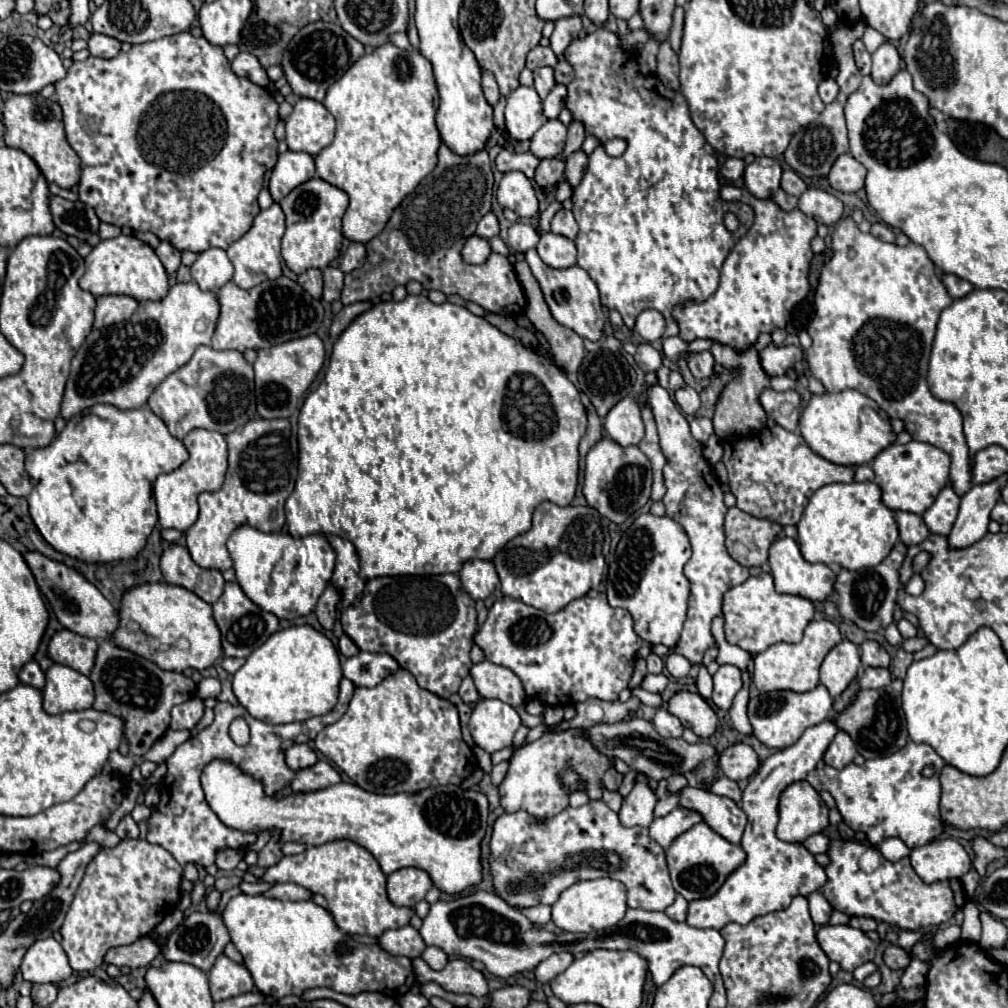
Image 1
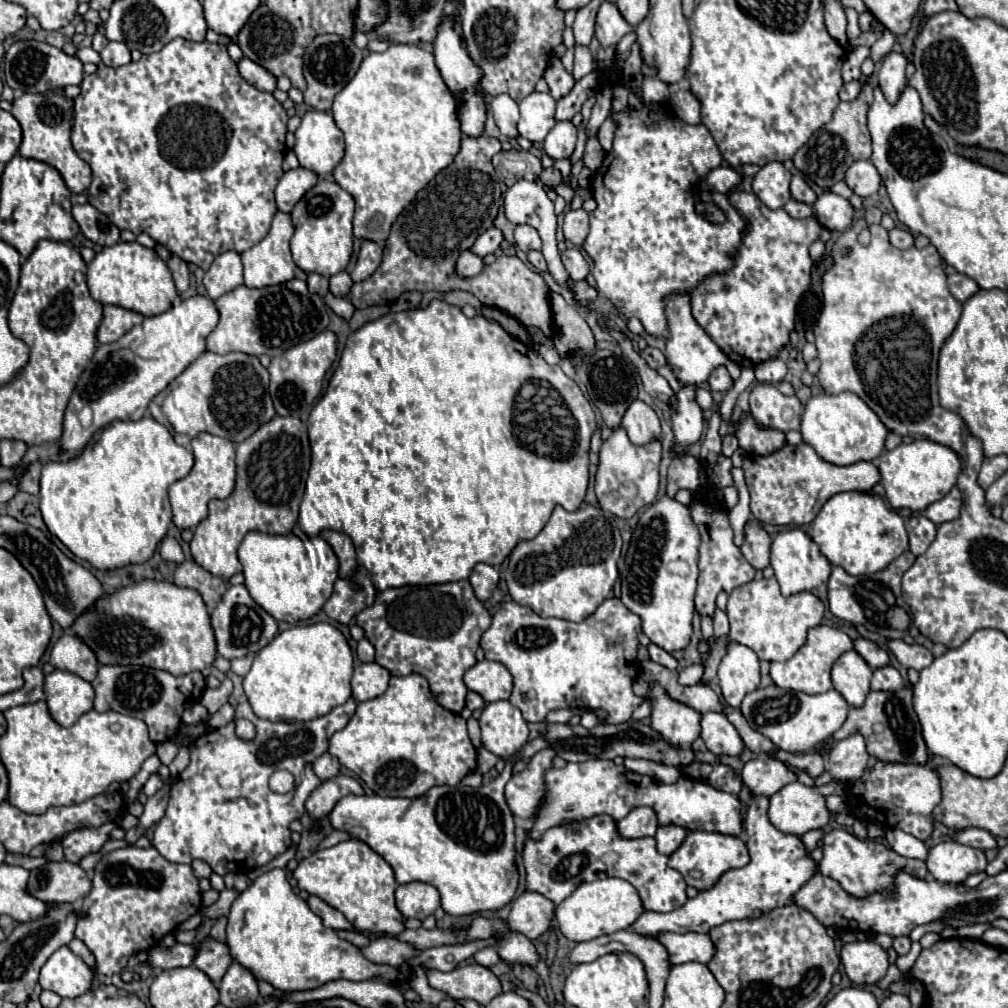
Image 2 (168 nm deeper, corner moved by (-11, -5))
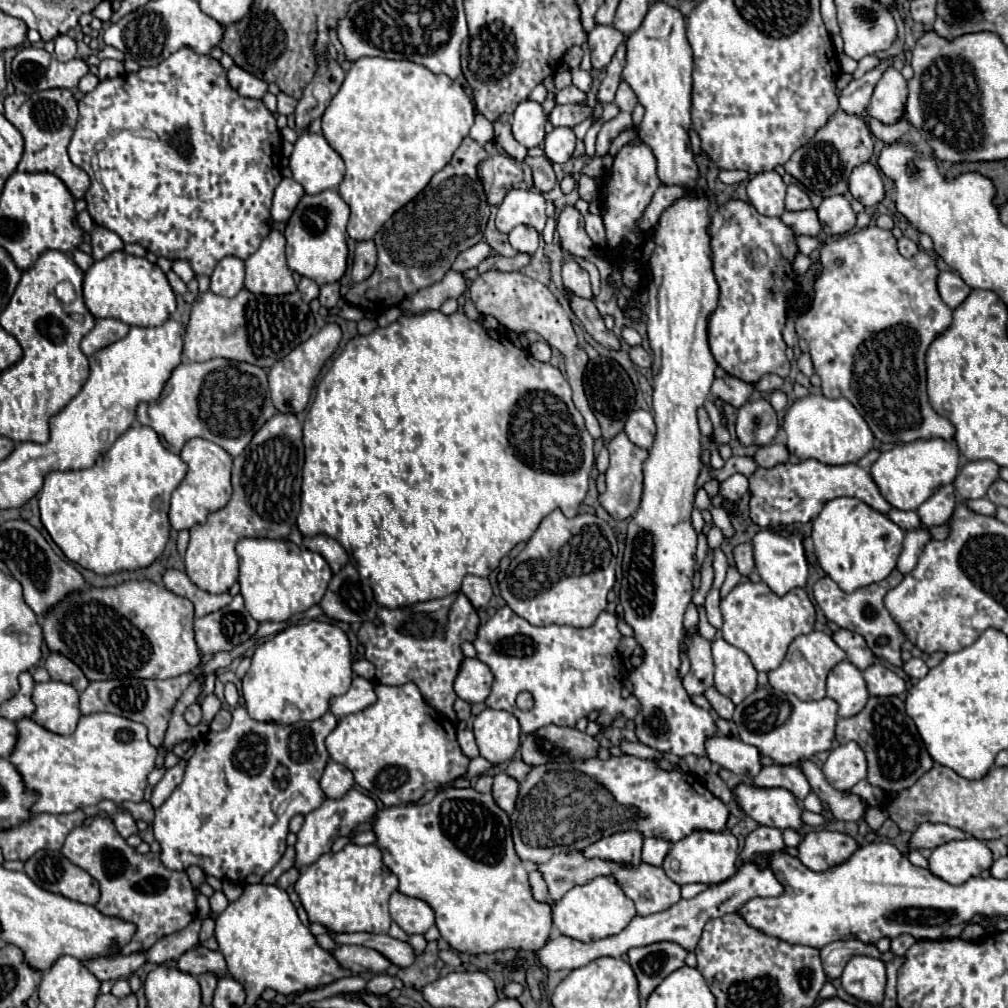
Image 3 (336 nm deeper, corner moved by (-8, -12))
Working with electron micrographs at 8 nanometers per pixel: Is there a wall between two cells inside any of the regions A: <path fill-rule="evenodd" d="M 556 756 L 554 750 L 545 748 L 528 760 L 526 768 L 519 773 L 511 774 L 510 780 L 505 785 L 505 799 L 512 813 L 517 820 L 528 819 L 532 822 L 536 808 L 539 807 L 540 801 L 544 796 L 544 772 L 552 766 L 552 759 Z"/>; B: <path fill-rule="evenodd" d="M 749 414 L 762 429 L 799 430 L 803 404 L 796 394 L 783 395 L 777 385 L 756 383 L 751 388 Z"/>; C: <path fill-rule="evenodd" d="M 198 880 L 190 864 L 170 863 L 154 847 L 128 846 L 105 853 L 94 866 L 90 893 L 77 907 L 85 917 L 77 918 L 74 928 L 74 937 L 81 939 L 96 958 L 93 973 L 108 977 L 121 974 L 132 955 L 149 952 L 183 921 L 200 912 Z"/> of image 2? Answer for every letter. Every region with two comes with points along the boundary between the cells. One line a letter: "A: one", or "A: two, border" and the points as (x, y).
A: one
B: one
C: one

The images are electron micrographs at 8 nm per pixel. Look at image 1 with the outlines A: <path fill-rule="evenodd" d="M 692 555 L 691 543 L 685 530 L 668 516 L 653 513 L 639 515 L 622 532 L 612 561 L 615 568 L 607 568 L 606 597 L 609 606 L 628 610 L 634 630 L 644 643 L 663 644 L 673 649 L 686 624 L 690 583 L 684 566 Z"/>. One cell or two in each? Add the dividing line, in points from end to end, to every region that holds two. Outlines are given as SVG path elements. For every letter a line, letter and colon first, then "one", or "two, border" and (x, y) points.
A: one

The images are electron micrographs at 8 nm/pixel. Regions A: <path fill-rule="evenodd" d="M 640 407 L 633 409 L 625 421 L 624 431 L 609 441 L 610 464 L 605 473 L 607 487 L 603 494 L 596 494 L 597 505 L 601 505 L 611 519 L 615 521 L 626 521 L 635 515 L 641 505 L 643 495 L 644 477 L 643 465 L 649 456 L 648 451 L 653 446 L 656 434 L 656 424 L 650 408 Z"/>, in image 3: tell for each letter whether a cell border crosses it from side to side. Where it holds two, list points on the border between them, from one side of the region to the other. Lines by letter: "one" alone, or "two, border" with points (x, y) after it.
A: two, border (624, 431), (631, 441), (647, 451)

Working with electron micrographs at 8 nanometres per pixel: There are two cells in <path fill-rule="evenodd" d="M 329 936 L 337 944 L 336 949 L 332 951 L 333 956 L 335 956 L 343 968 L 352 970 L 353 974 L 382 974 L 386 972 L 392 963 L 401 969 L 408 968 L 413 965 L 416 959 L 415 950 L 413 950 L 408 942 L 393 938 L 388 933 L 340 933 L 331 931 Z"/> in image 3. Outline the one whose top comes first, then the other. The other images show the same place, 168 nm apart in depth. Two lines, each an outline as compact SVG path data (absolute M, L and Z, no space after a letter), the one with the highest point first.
M331 931L329 936L337 945L361 945L377 950L377 952L383 954L385 958L388 958L390 962L396 964L401 969L413 965L416 959L415 950L408 942L393 938L388 933L340 933Z
M337 945L332 954L343 968L348 968L357 975L382 974L392 965L392 962L377 950L361 945Z

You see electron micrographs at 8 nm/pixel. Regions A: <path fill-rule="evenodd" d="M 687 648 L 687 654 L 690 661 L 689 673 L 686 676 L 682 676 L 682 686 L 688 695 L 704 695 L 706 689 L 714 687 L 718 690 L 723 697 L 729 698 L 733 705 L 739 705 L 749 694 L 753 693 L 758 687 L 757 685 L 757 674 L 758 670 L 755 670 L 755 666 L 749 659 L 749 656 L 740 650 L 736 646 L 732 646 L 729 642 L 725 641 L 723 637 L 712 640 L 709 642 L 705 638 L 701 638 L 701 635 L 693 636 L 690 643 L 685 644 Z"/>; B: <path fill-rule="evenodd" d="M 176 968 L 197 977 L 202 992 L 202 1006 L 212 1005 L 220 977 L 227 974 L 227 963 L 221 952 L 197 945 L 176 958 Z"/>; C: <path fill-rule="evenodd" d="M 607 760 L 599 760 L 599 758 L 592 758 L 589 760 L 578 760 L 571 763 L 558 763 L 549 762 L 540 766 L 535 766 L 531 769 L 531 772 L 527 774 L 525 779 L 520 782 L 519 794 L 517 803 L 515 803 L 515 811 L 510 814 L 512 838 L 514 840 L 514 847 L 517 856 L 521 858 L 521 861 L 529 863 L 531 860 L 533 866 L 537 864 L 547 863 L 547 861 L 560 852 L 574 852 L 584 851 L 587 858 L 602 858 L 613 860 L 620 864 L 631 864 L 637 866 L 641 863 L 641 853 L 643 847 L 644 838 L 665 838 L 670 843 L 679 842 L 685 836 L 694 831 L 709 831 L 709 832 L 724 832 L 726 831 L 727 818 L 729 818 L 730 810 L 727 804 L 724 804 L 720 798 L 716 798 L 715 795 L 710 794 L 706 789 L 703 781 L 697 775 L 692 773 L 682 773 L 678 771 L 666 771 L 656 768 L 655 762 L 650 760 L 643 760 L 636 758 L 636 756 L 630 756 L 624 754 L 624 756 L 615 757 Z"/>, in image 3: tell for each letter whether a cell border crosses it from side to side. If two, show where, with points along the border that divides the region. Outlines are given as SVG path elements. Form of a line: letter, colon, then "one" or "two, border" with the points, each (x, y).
A: two, border (712, 642), (710, 656), (713, 662), (714, 686)
B: two, border (195, 976), (205, 971), (213, 971), (219, 977)
C: two, border (644, 837), (636, 829), (624, 829), (601, 837), (583, 850)

